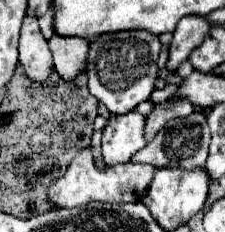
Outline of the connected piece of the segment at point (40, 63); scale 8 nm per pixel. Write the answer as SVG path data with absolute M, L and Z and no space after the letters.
M27 16L21 26L21 40L19 40L19 64L23 66L29 80L43 84L53 72L53 56L43 38L37 18Z

